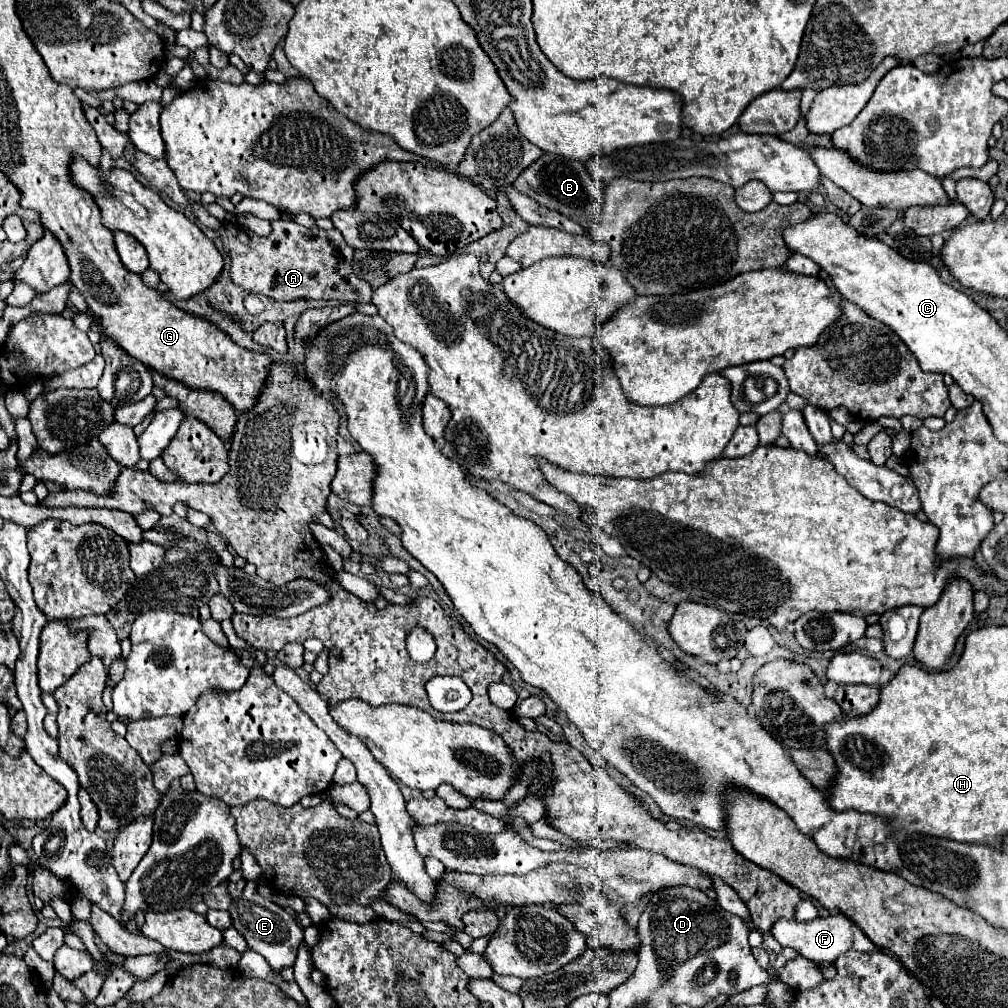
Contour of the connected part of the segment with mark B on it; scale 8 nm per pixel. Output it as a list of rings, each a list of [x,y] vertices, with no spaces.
[[[543,153],[541,159],[537,159],[533,165],[529,165],[519,175],[519,179],[515,179],[513,187],[517,187],[517,191],[525,193],[527,197],[535,199],[537,203],[547,205],[553,211],[559,211],[561,215],[565,215],[565,217],[581,223],[581,225],[597,223],[597,219],[601,215],[605,183],[593,181],[591,175],[585,169],[581,169],[579,161],[571,161],[565,157]]]

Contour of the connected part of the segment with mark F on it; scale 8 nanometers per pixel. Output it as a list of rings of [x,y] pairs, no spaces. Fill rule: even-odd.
[[[843,913],[829,915],[829,917],[817,917],[813,921],[797,921],[793,919],[777,919],[771,927],[771,935],[781,943],[781,947],[791,947],[805,959],[813,963],[833,963],[839,955],[843,955],[849,949],[855,951],[879,951],[879,947]]]

